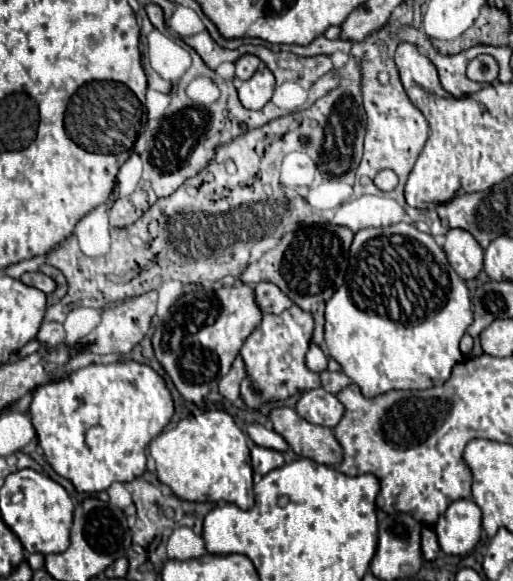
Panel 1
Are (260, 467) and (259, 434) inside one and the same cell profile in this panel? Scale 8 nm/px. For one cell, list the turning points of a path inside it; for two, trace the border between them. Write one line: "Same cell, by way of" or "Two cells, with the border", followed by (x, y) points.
Two cells, with the border (252, 444), (266, 447), (266, 449), (274, 449), (274, 451), (279, 451), (283, 454)

